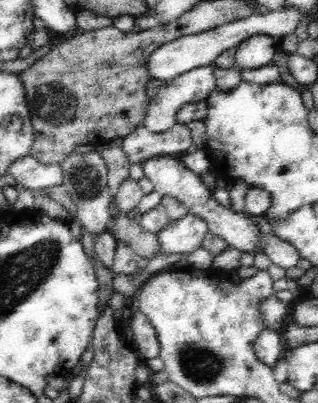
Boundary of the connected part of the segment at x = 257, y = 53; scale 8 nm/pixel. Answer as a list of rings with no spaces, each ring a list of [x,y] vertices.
[[[264,33],[253,34],[236,46],[235,67],[240,70],[268,65],[277,49],[277,39]]]

